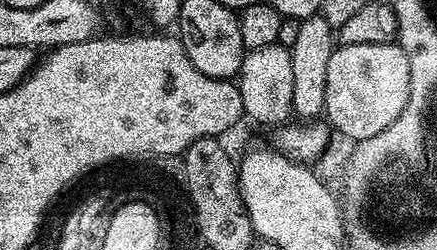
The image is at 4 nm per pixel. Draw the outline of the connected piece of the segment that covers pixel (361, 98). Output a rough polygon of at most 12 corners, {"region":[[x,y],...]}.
{"region":[[339,45],[324,118],[354,142],[384,132],[410,99],[408,56]]}

